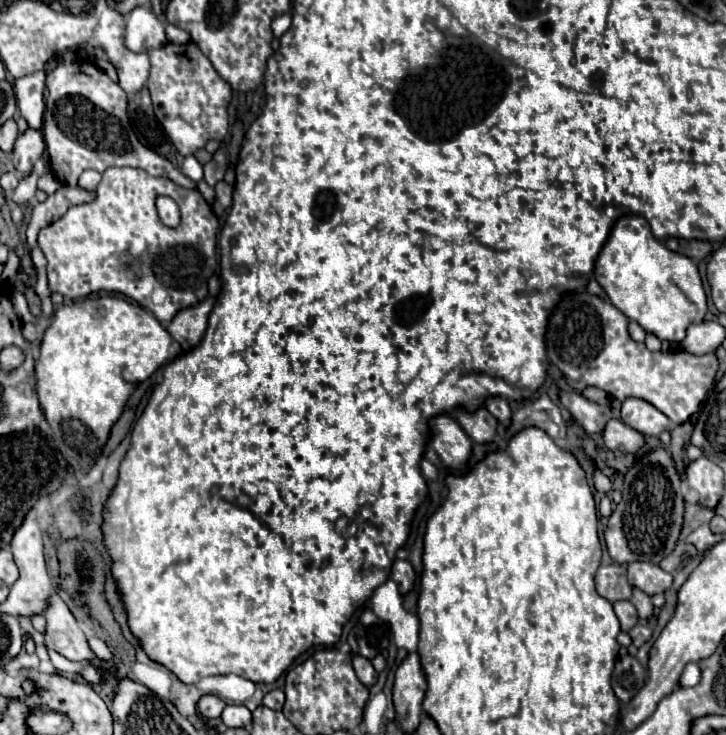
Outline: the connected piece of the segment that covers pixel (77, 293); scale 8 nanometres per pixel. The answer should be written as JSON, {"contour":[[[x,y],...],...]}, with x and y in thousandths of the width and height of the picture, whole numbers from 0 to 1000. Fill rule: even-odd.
{"contour":[[[149,229],[143,237],[140,237],[140,248],[135,250],[135,259],[132,259],[132,272],[124,275],[124,278],[113,278],[113,280],[99,280],[80,302],[69,305],[66,310],[61,310],[52,321],[52,332],[58,337],[58,343],[63,346],[66,351],[66,381],[69,381],[69,392],[74,397],[83,397],[88,400],[88,405],[94,408],[102,408],[102,405],[116,405],[127,397],[160,397],[160,400],[171,400],[176,405],[182,405],[185,411],[190,411],[196,419],[201,419],[204,424],[209,424],[220,438],[234,438],[242,424],[248,424],[248,419],[262,419],[264,414],[273,414],[275,408],[281,408],[287,403],[287,378],[295,373],[298,367],[298,318],[300,318],[300,299],[289,283],[289,278],[270,261],[270,259],[259,259],[259,256],[251,256],[245,250],[240,250],[237,245],[231,242],[212,242],[207,239],[204,234],[198,231],[187,231],[187,229]],[[226,264],[226,267],[234,267],[237,272],[242,272],[242,278],[248,280],[248,288],[251,288],[251,302],[245,310],[231,310],[223,305],[223,299],[218,297],[218,286],[215,286],[215,269]]]}

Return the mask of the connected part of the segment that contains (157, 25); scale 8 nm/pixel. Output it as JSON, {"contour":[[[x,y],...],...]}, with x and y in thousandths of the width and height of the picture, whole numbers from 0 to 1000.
{"contour":[[[185,11],[174,22],[174,63],[182,71],[201,71],[209,65],[223,65],[229,54],[229,30],[207,11]]]}

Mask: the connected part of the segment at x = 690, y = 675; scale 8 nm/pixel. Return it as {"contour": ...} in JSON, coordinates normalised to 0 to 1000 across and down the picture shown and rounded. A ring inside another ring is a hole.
{"contour":[[[950,901],[950,903],[942,909],[934,931],[937,931],[937,933],[956,933],[956,931],[961,931],[961,928],[964,928],[964,909],[961,909],[956,901]]]}

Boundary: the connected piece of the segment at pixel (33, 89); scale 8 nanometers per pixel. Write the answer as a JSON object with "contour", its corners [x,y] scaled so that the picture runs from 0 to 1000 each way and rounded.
{"contour":[[[61,98],[25,106],[19,114],[22,144],[44,177],[58,177],[61,158]]]}

